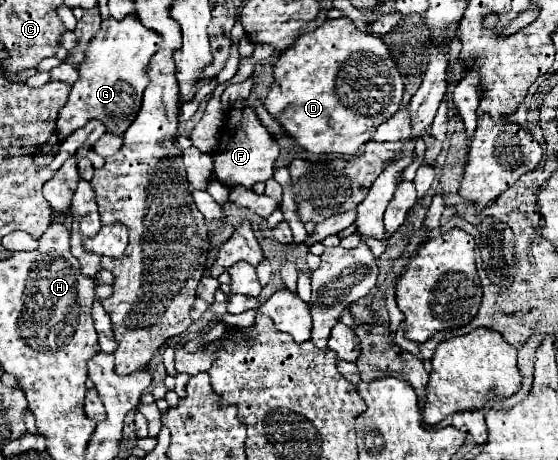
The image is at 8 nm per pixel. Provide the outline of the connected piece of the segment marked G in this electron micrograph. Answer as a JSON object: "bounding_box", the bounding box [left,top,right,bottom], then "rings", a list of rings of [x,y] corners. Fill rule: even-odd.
{"bounding_box":[56,16,162,140],"rings":[[[126,16],[124,20],[102,20],[98,34],[86,50],[86,60],[78,68],[80,78],[72,86],[70,96],[58,114],[56,134],[60,134],[60,140],[82,128],[92,118],[102,120],[108,132],[122,134],[140,110],[142,92],[150,82],[146,76],[146,64],[158,50],[158,44],[162,44],[162,36],[146,28],[138,16]]]}

